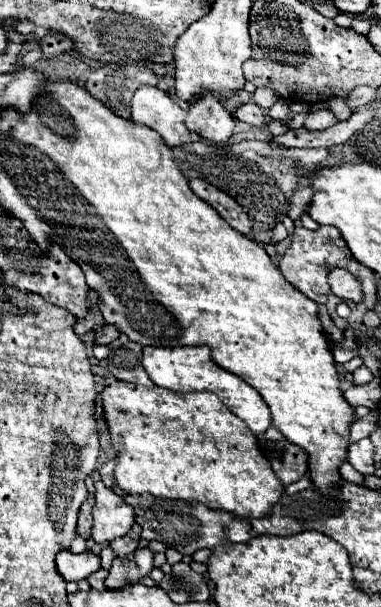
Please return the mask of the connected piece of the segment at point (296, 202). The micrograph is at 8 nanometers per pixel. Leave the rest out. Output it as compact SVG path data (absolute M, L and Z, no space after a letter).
M303 187L303 189L297 189L297 193L291 197L291 209L289 209L289 217L291 219L299 219L307 207L309 207L309 201L313 199L313 187Z

